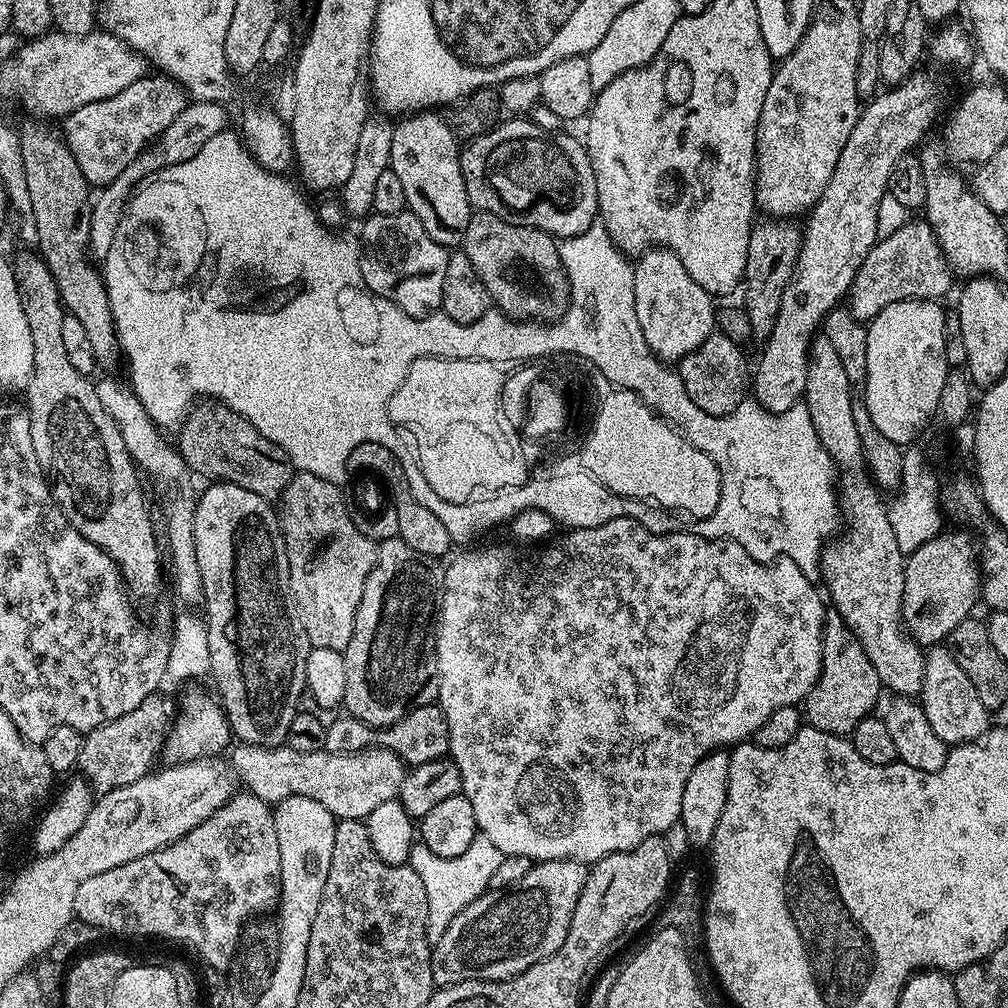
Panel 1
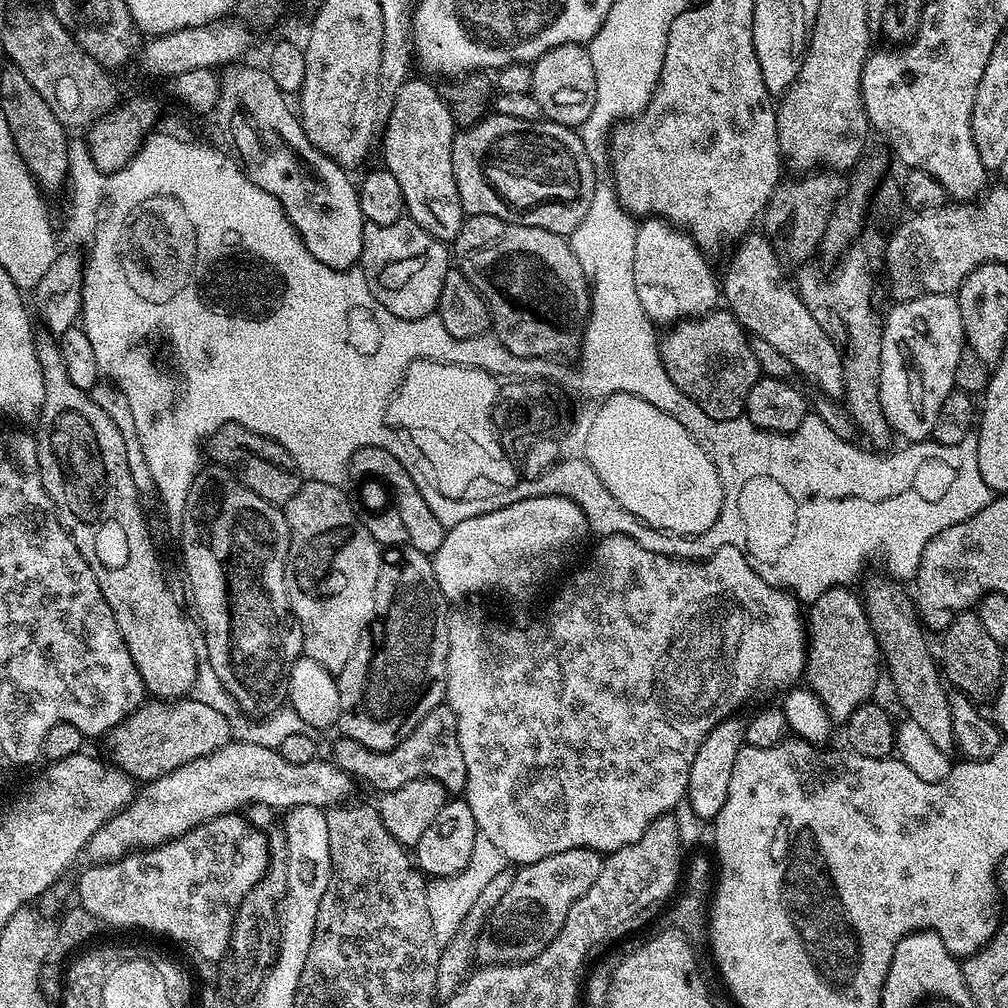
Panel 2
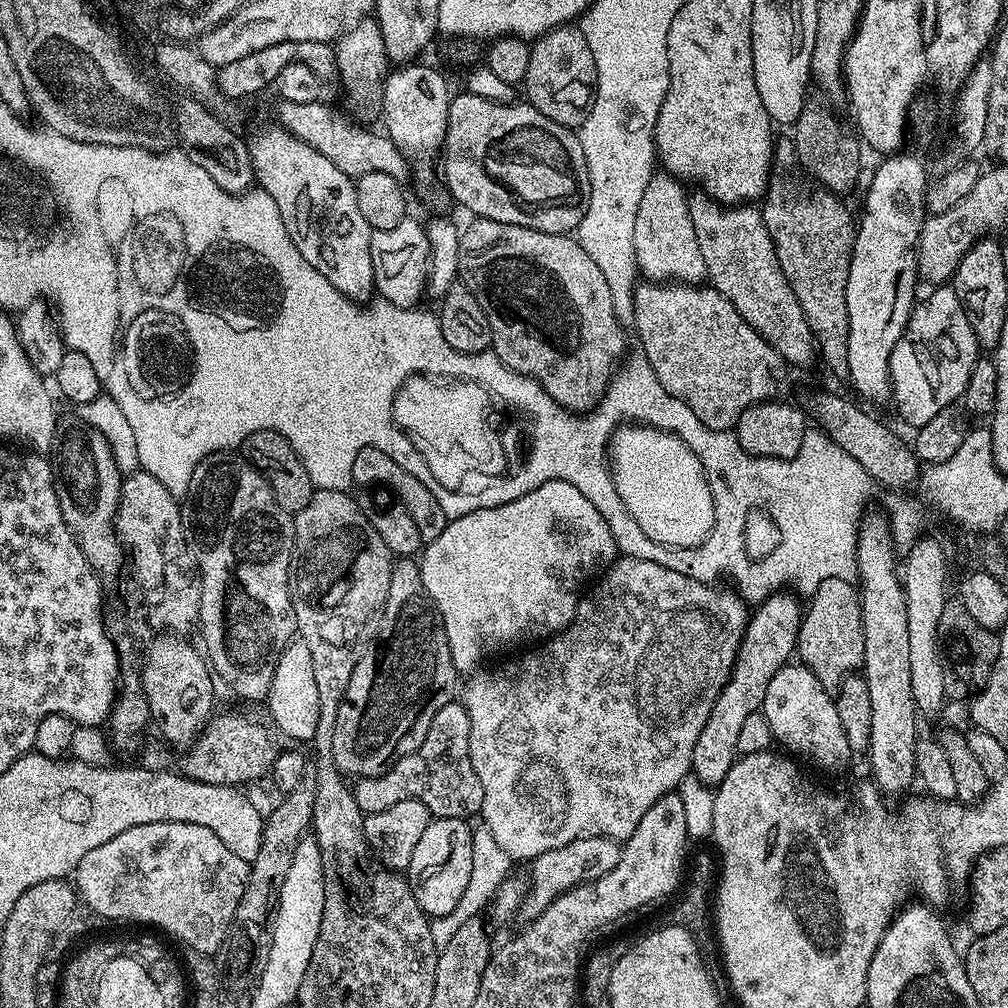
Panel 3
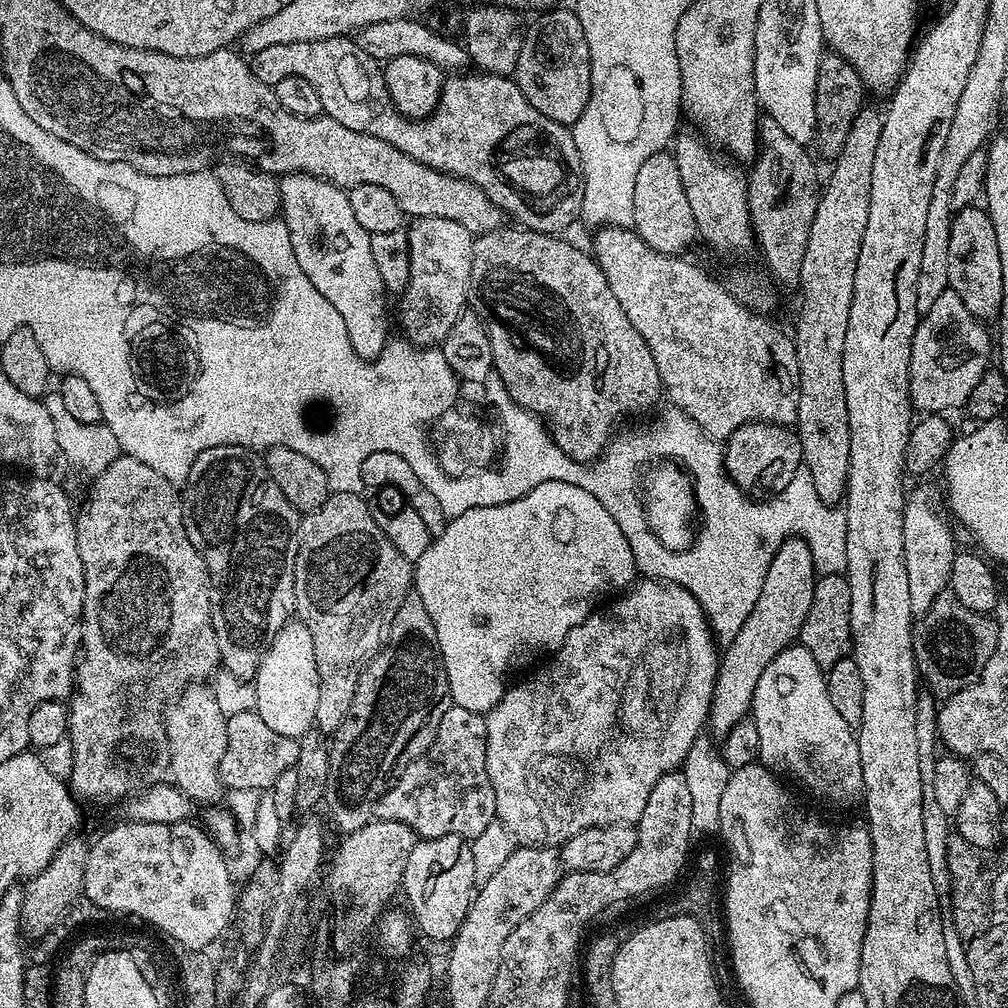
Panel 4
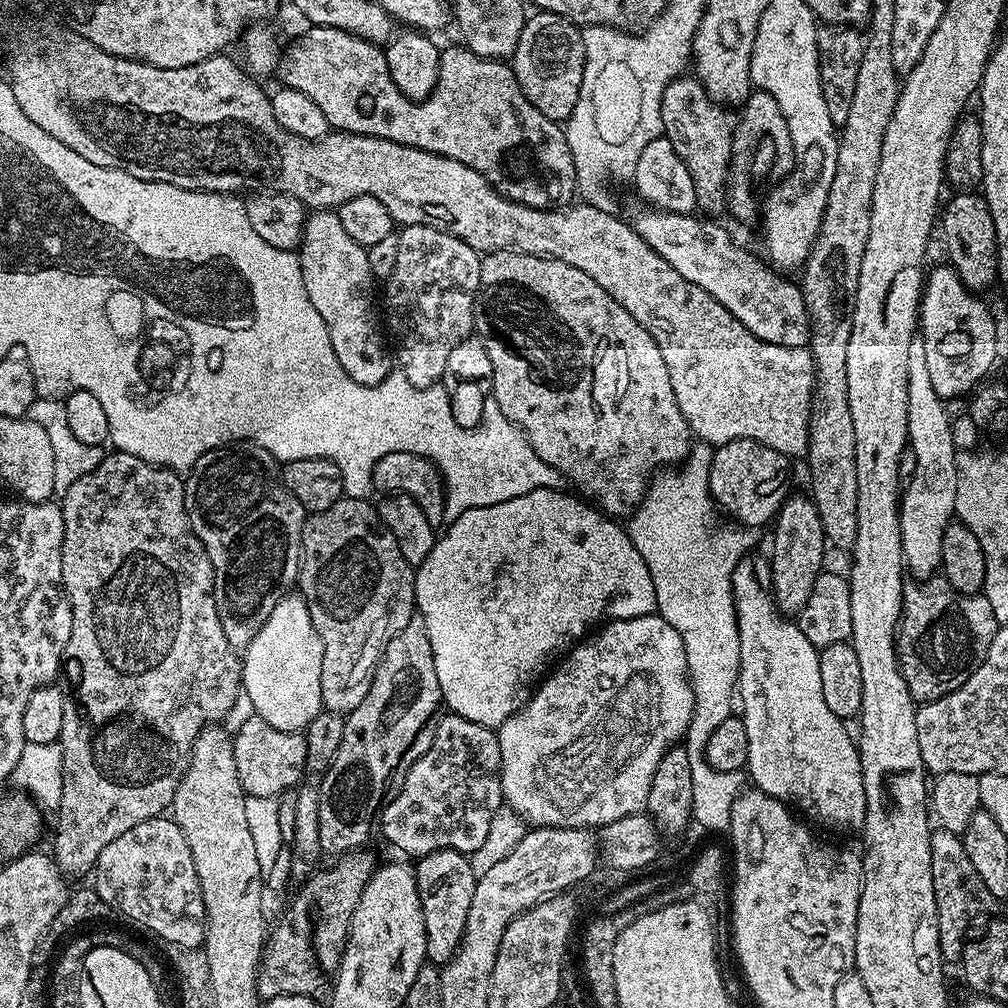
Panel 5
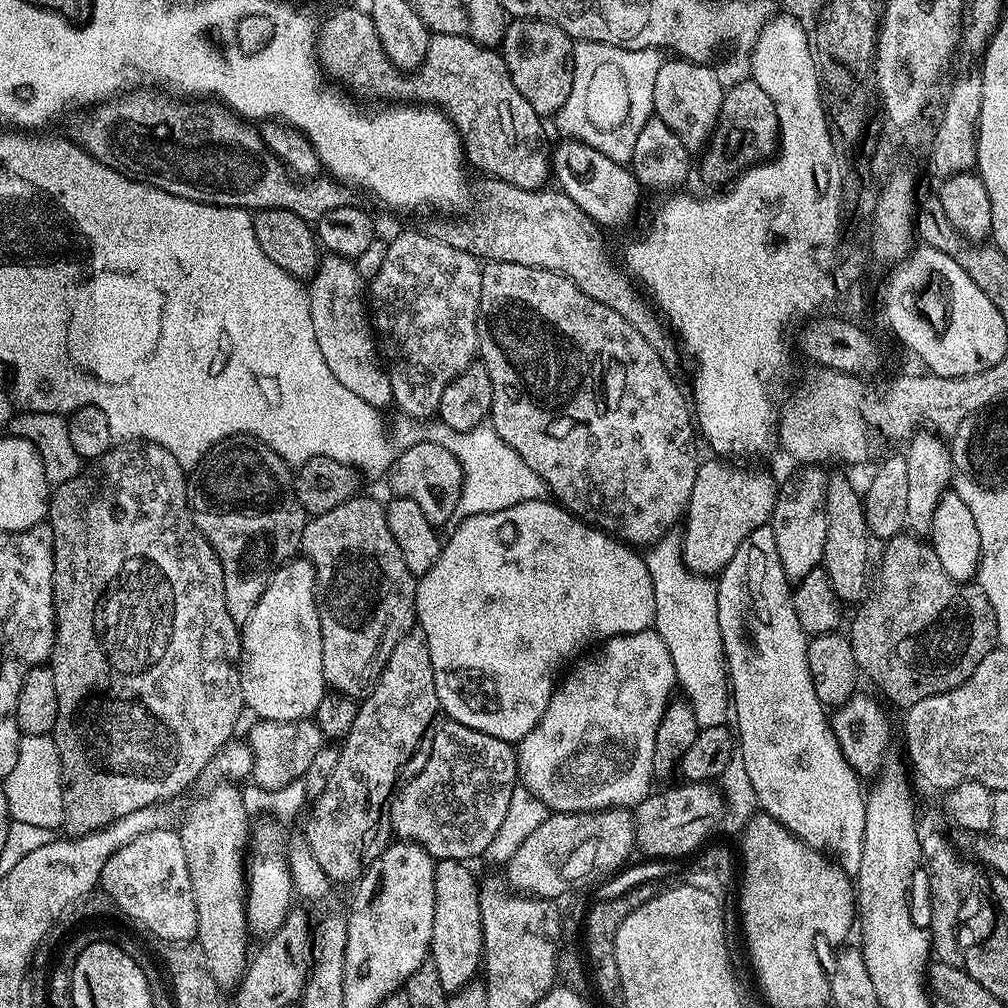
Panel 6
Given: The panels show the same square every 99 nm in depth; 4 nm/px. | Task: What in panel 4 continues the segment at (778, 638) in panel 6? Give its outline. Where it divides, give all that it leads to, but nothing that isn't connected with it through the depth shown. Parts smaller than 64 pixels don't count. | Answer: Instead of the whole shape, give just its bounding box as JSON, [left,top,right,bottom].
[751,642,864,800]

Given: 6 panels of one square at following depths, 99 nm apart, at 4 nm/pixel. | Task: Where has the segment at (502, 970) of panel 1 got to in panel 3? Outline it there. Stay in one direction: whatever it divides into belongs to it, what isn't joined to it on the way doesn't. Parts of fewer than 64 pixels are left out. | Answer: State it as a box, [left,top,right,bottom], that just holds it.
[519,836,621,921]

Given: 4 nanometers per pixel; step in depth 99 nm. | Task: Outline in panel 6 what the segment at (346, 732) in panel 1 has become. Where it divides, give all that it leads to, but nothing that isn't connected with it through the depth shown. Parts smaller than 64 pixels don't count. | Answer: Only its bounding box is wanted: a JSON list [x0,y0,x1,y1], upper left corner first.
[386,719,518,862]

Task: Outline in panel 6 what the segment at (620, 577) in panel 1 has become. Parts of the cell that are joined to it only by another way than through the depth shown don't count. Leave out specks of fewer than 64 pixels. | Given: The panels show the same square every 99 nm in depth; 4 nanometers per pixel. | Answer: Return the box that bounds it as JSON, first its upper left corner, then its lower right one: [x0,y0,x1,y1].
[516,630,678,813]

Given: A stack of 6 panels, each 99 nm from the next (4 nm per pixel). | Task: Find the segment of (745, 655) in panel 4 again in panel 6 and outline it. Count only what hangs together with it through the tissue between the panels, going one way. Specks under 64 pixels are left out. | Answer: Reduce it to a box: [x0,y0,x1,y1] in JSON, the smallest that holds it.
[770,466,829,582]

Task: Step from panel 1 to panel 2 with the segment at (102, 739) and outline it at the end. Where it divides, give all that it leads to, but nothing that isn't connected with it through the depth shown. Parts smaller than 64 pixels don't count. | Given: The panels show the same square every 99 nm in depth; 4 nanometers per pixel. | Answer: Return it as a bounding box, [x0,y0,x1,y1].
[107,698,232,782]

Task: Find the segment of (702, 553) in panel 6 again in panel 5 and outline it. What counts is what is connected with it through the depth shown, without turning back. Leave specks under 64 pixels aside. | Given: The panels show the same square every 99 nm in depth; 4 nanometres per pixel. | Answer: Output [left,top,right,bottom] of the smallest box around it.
[708,440,790,530]

